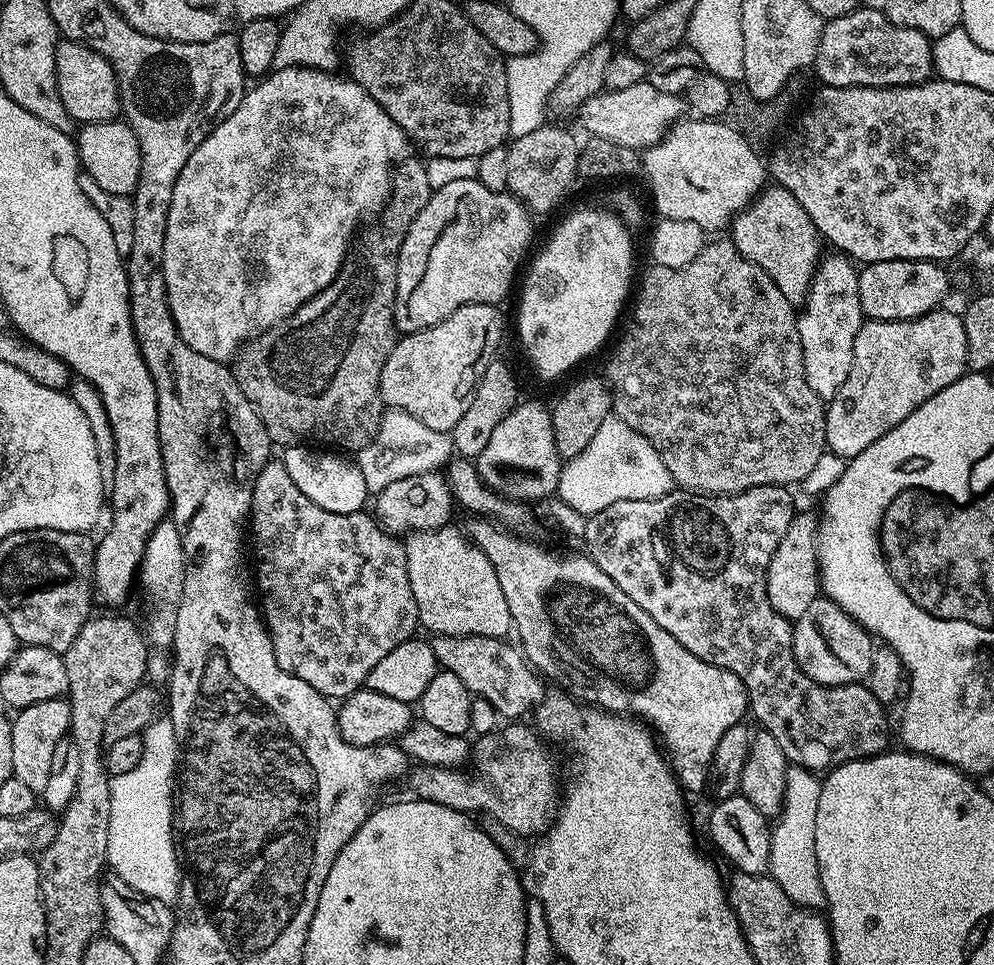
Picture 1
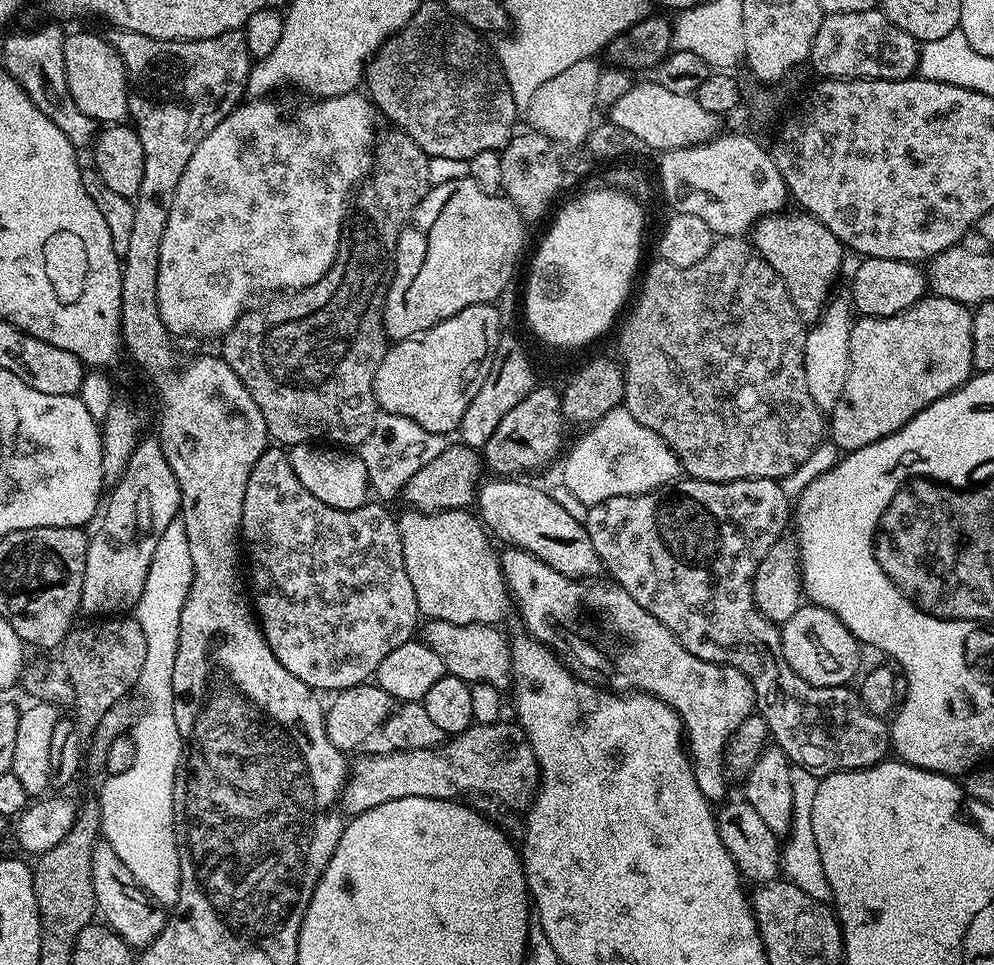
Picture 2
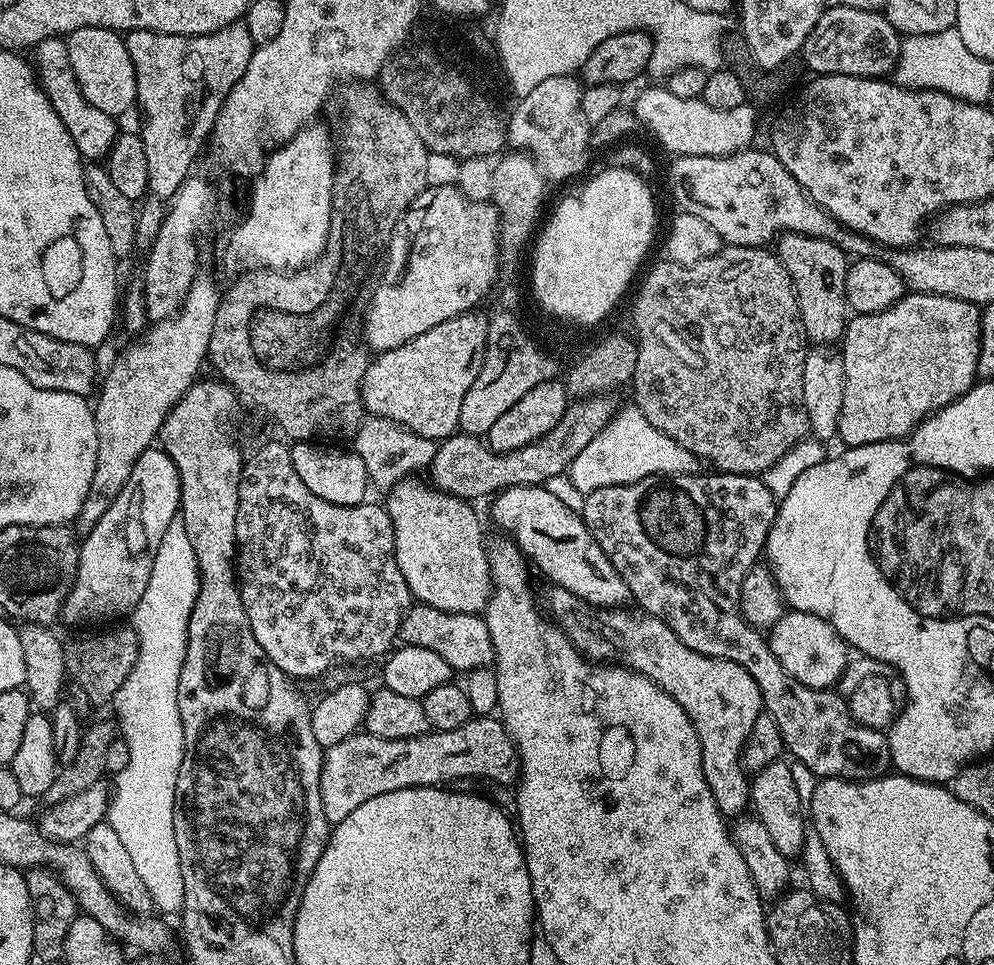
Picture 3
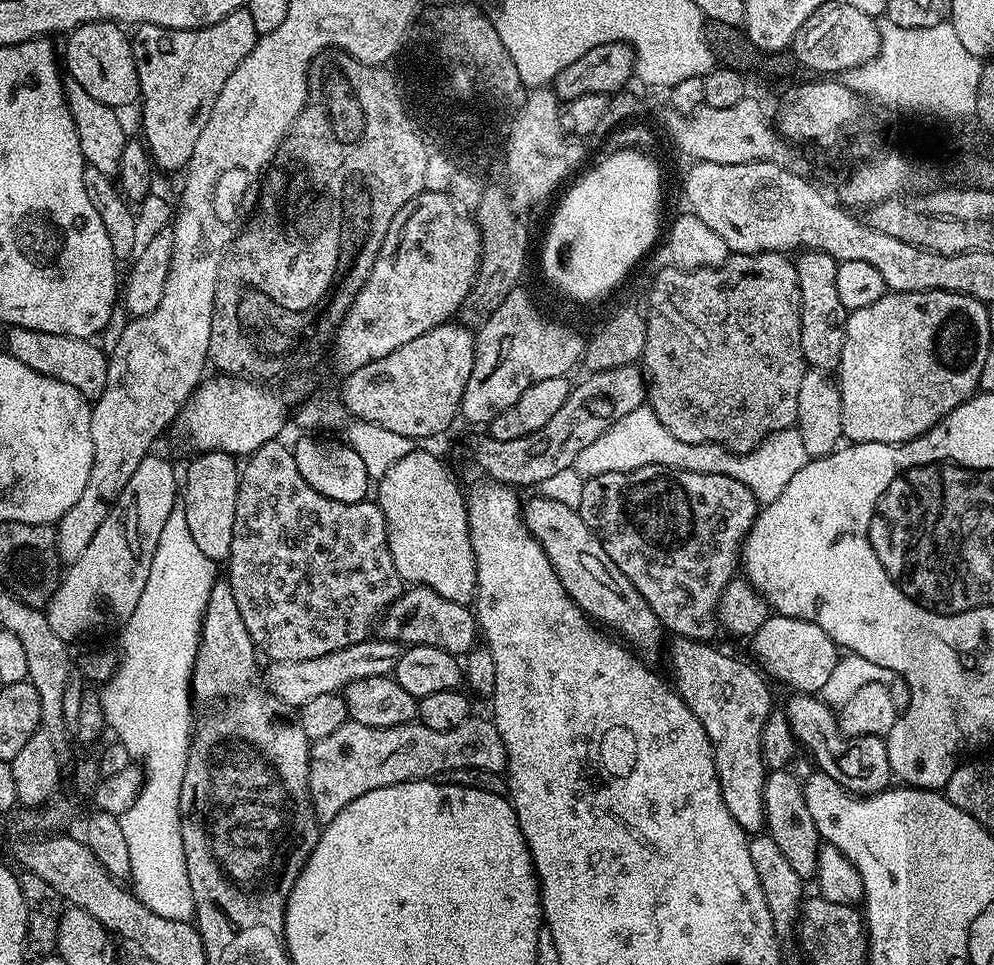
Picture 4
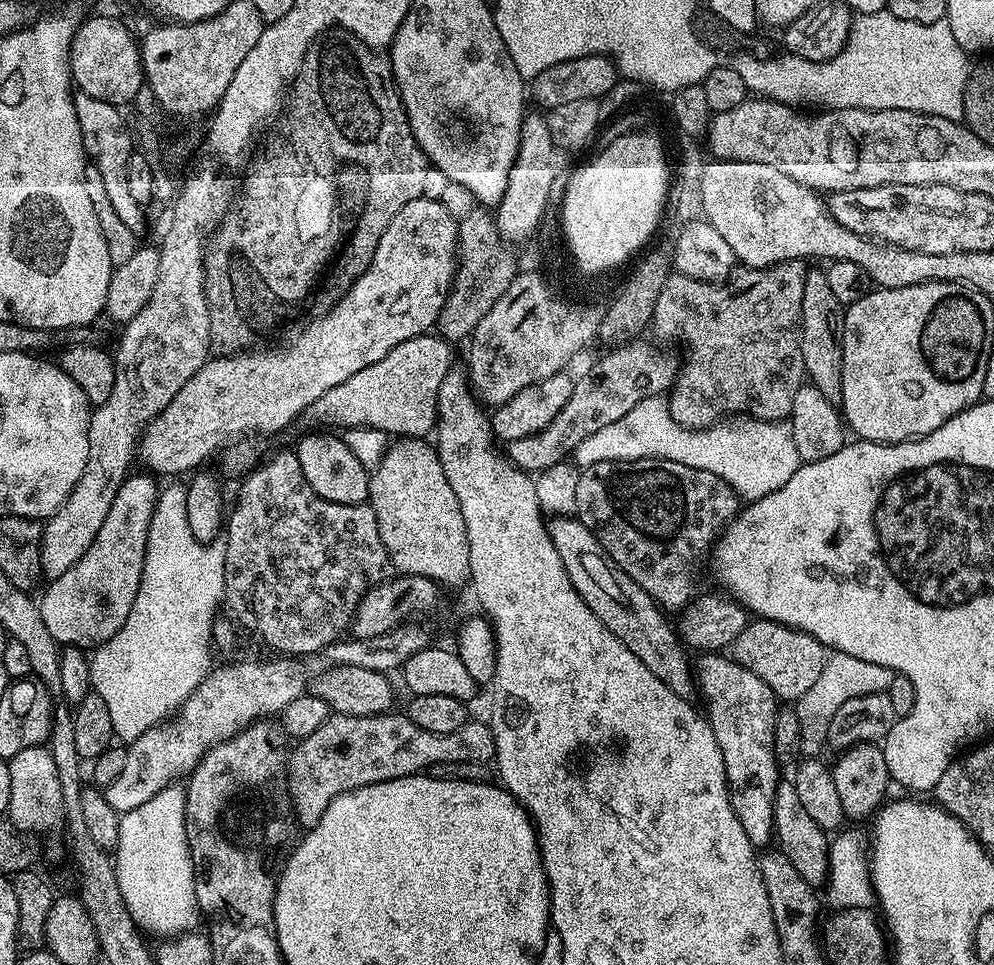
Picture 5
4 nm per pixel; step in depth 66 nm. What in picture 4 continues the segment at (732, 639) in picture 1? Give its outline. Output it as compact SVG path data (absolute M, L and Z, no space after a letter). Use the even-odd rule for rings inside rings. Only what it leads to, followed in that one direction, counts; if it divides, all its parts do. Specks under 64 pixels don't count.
M642 466L629 472L611 472L610 474L598 474L587 477L582 486L582 502L579 513L583 522L594 532L605 547L606 553L614 565L630 578L639 594L642 594L646 602L654 610L663 627L673 637L685 636L691 640L702 640L705 642L713 639L712 635L718 632L718 621L716 619L716 607L726 590L726 586L737 575L738 565L742 560L742 545L747 538L749 530L754 526L758 515L758 501L756 495L750 490L750 486L742 486L738 478L730 478L726 474L698 474L690 470L678 470L670 466ZM812 694L789 695L786 711L790 730L797 745L812 755L812 760L819 771L830 774L838 786L857 796L872 796L883 792L893 779L888 753L888 741L883 736L843 736L836 721L833 705L825 704L823 699Z

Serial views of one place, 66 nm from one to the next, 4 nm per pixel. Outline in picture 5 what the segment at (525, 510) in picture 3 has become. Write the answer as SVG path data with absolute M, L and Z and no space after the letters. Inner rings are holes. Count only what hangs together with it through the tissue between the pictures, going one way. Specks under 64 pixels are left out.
M560 514L556 518L550 524L554 550L558 550L558 558L562 558L577 594L603 625L646 666L650 674L665 682L674 694L691 699L696 692L692 662L686 656L687 651L680 643L675 627L671 627L666 620L664 610L642 586L613 563L597 536L577 517Z

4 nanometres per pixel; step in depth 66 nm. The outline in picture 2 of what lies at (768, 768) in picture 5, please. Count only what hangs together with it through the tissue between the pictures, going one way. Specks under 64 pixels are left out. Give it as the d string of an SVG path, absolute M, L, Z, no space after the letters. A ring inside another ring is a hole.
M505 547L499 553L500 569L504 575L504 583L511 599L516 600L516 608L520 611L520 620L524 623L523 631L539 644L551 648L573 672L582 680L596 686L607 686L612 690L635 690L657 696L680 715L684 723L686 747L692 761L694 782L698 782L698 790L710 802L723 801L728 792L728 780L724 770L724 751L728 739L748 716L753 715L756 707L754 690L746 678L738 670L725 664L706 662L690 650L686 650L678 642L658 618L654 618L626 590L622 590L614 582L603 584L603 579L576 579L558 574L546 562L531 556L521 548Z

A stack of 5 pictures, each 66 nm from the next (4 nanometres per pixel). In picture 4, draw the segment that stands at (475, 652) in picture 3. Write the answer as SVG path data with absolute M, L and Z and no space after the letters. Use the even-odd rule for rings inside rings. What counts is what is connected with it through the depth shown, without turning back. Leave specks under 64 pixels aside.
M409 587L401 591L392 607L378 621L378 636L382 640L394 640L404 646L425 644L438 650L446 650L457 658L472 651L478 644L478 625L475 611L468 604L459 604L442 598L429 588Z

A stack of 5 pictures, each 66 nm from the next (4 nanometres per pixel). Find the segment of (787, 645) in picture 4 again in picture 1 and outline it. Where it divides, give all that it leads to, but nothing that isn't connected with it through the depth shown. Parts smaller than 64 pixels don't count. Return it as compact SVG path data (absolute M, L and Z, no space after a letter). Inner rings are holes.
M827 598L810 602L810 610L792 625L792 645L798 666L815 682L839 686L863 681L872 665L873 637L850 614Z

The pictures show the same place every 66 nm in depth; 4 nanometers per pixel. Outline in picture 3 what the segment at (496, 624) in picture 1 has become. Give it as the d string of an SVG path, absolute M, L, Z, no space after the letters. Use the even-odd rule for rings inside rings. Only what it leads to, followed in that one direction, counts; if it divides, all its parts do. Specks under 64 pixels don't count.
M405 478L386 494L386 507L394 526L394 546L398 558L398 570L410 586L413 601L434 606L434 610L446 610L454 614L483 613L492 593L492 571L488 561L488 549L484 540L484 528L480 516L467 500L459 500L449 492L441 492L431 483Z

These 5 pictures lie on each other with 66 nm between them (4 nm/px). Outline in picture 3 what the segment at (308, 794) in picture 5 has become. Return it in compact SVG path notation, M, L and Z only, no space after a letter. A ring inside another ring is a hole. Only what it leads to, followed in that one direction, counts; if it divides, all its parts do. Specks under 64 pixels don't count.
M480 714L468 720L454 730L438 732L429 730L414 738L378 738L363 730L342 742L334 742L324 749L324 768L320 772L320 793L324 803L324 813L330 822L346 818L362 802L378 798L378 794L390 794L390 790L427 790L437 786L448 786L460 779L473 779L485 776L485 781L505 785L515 785L520 774L520 756L516 752L516 743L504 729L504 723L495 715Z

